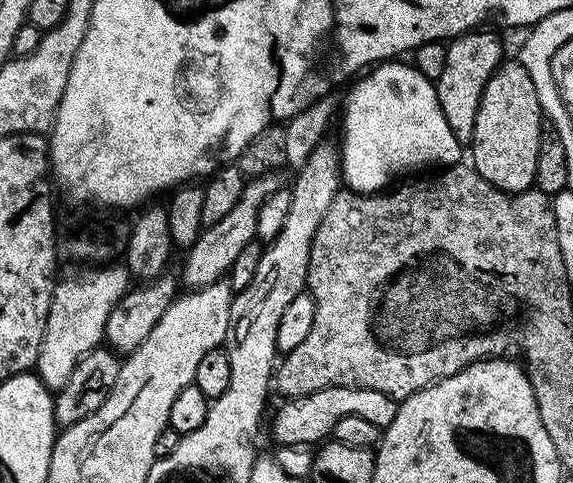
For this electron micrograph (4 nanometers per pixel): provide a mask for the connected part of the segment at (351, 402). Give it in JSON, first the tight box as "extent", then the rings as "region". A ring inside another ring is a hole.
{"extent":[272,388,398,445],"region":[[[327,388],[314,394],[285,399],[283,403],[272,420],[272,436],[277,445],[319,445],[331,437],[336,423],[350,414],[358,414],[358,418],[366,418],[366,422],[374,422],[374,426],[383,430],[390,426],[390,422],[394,422],[398,407],[397,401],[386,394],[378,394],[378,390],[365,388]]]}

